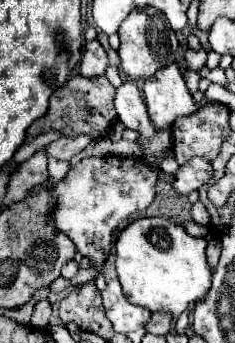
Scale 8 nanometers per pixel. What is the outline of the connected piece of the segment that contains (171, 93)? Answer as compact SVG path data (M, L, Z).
M169 64L155 72L153 78L143 84L145 104L155 128L167 128L179 116L189 116L197 110L193 96L189 94L183 74L177 64Z

